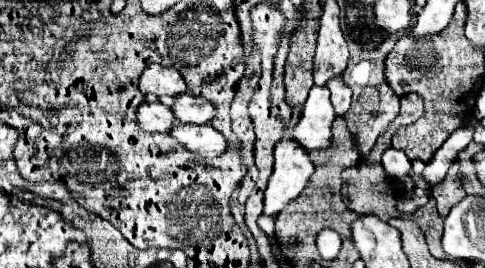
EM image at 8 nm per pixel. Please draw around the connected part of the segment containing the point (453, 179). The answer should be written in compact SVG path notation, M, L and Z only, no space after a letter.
M454 164L454 166L450 168L450 176L446 176L440 184L436 184L436 186L432 188L432 192L434 192L432 196L434 196L436 202L438 202L438 212L440 212L442 218L446 218L448 212L450 212L450 208L452 208L454 204L458 204L458 202L466 196L464 190L462 190L462 186L460 186L460 178L458 178L456 170L458 170L458 166Z

